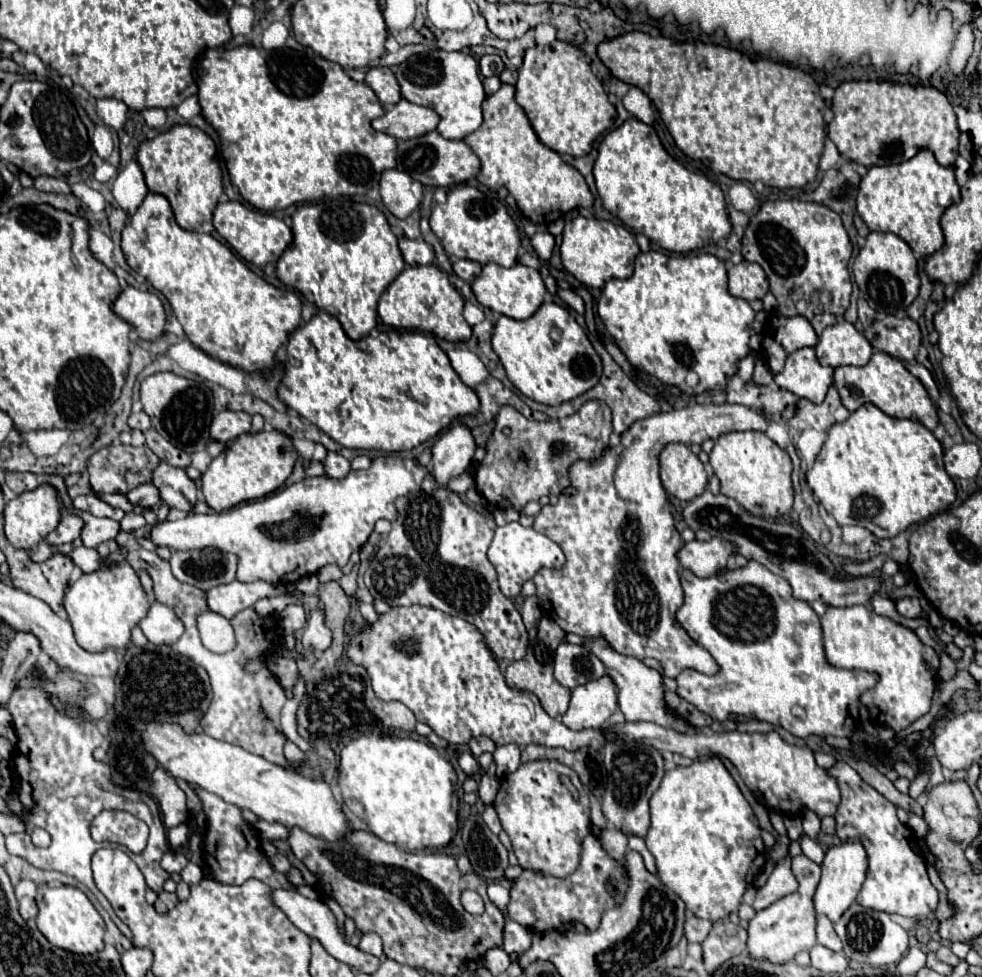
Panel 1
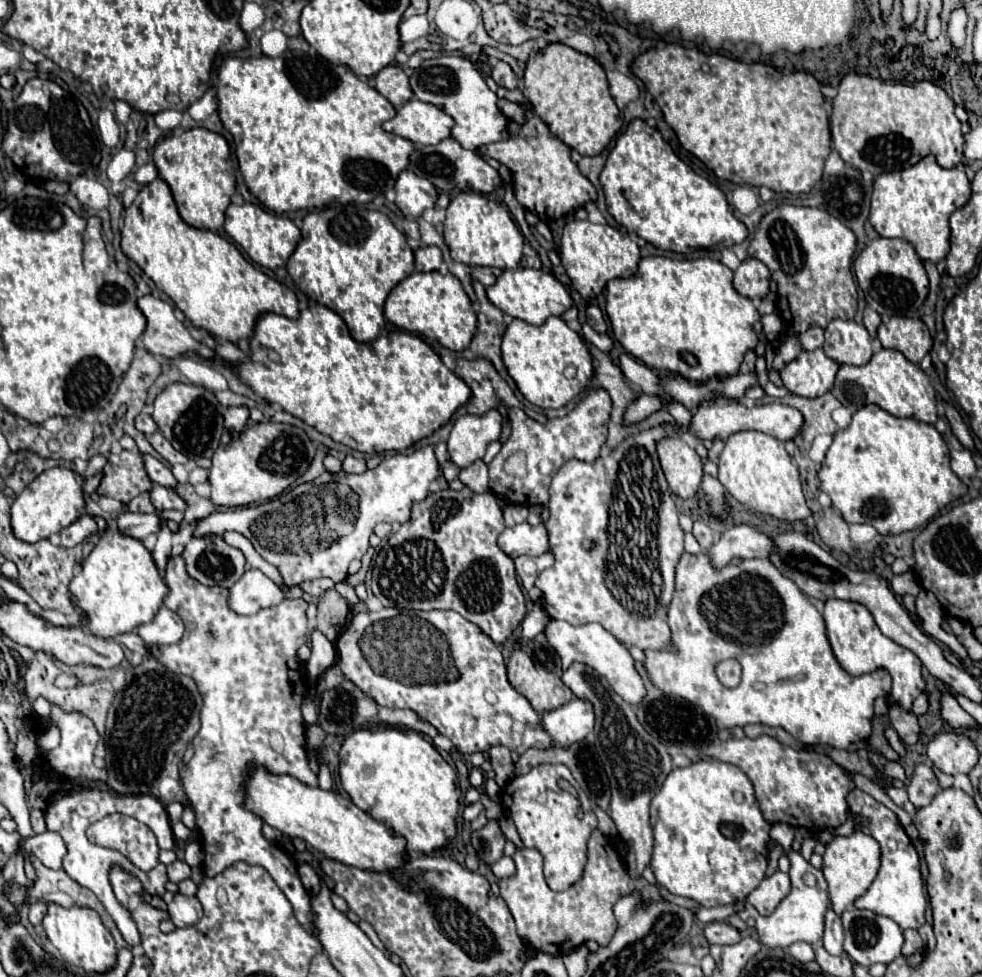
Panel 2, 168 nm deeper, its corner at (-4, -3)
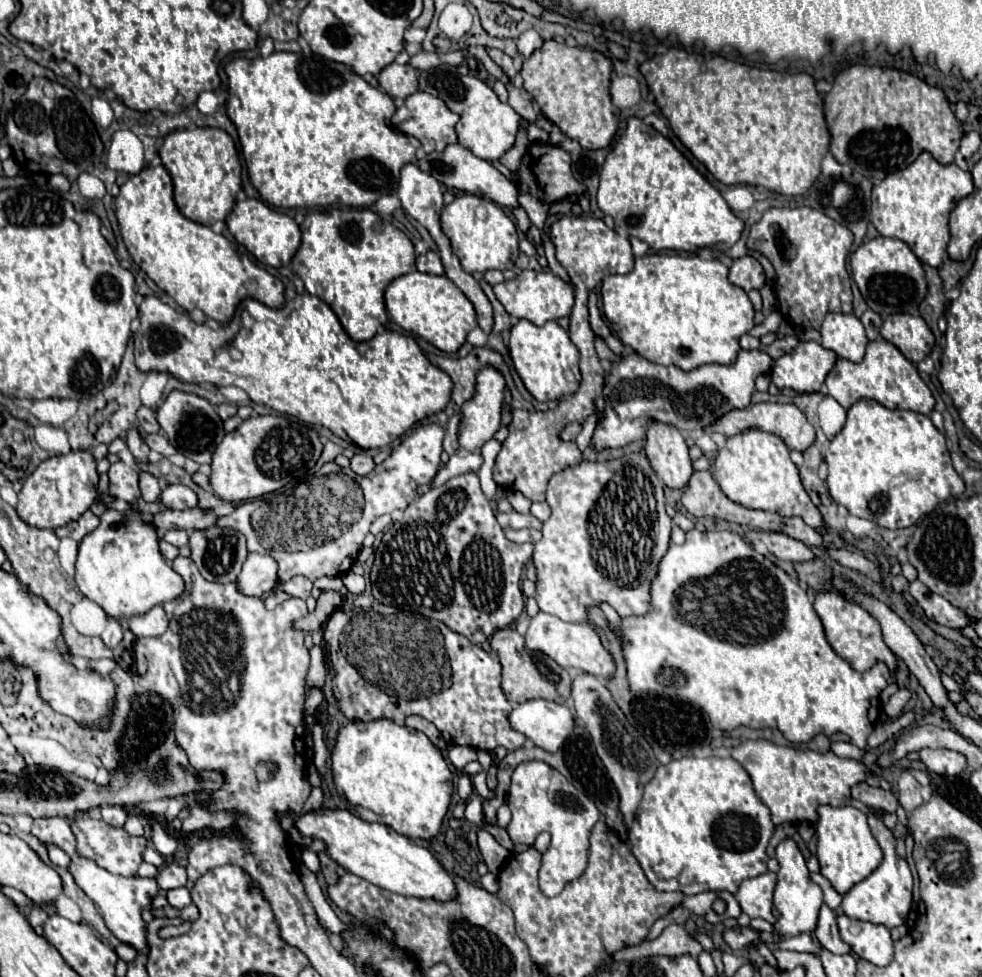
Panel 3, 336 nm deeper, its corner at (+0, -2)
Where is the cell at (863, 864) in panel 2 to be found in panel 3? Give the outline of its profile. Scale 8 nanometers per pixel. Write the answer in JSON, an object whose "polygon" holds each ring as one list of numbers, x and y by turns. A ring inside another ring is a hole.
{"polygon":[[818,806,820,820,816,824,816,834,818,834,818,860,820,860,820,874,830,880,832,888,844,896,854,884,864,880,876,866,882,862,882,850,872,836,866,814,852,806]]}

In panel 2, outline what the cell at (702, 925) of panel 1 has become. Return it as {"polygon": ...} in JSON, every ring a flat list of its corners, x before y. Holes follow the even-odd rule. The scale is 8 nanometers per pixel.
{"polygon":[[708,923,704,929,704,935,708,943,718,943,718,945,728,945,728,943,738,943,742,939,742,933,728,925,728,923]]}

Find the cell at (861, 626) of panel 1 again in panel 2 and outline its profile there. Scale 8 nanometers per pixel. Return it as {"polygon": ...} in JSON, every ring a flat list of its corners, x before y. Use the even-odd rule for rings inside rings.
{"polygon":[[828,599,822,613,826,621,828,641,832,645,832,651,842,665,844,671,850,675,864,675,872,673,876,669,886,669,892,677,892,691,890,691,890,703,898,703,904,709,910,711,912,701,924,691,924,679,922,679,922,663,920,659,908,651,906,647,894,643,888,639,874,623,872,613,854,601,842,601,842,599]]}

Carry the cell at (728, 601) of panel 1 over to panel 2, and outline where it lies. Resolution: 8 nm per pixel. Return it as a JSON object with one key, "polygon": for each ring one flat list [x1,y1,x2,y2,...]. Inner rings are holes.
{"polygon":[[702,551,698,555,692,553,682,553,678,565,676,565,676,587,674,587,674,595,668,607,668,625,672,631,672,645,676,651,654,651,654,649,644,649,644,669,648,673,648,679,664,693,668,695,678,695,698,707,704,709,704,713,712,715,718,721,720,729,732,729,732,727,744,727,748,723,762,723,762,725,770,725,770,727,782,727,786,729,796,741,804,743,804,745,832,745,836,749,848,749,850,743,858,743,858,741,866,741,870,737,872,731,872,717,874,717,874,699,890,693,892,681,886,669,878,669,874,673,866,673,860,677,852,677,848,675,840,663,836,661,832,647,828,643,826,637,826,627,824,627,824,619,822,615,816,611,816,607,810,603,810,599,800,593,800,589,796,587,796,583,788,577,784,577,770,559,742,559,736,565,728,565,724,569,716,569,712,567,712,561,708,559,708,553],[724,659,736,659,742,665,742,681,736,689,728,689,724,687,718,677,716,677,716,665]]}

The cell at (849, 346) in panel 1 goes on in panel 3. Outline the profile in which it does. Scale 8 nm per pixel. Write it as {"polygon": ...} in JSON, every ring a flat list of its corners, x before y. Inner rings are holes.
{"polygon":[[826,314,820,334,824,348,850,362,862,362,868,338,862,322,854,314]]}

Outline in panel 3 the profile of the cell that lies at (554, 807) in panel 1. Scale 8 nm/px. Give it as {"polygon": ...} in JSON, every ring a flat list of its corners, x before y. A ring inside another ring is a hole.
{"polygon":[[522,762,510,782,508,800,506,800,512,820,508,824,508,834,512,842,534,844,540,832,550,832,552,844,542,854,540,868,540,890,544,896,556,896,564,890,564,886,576,880,588,860,588,838,592,826,598,822,600,812,580,790,576,790,558,770,548,766,546,762]]}

